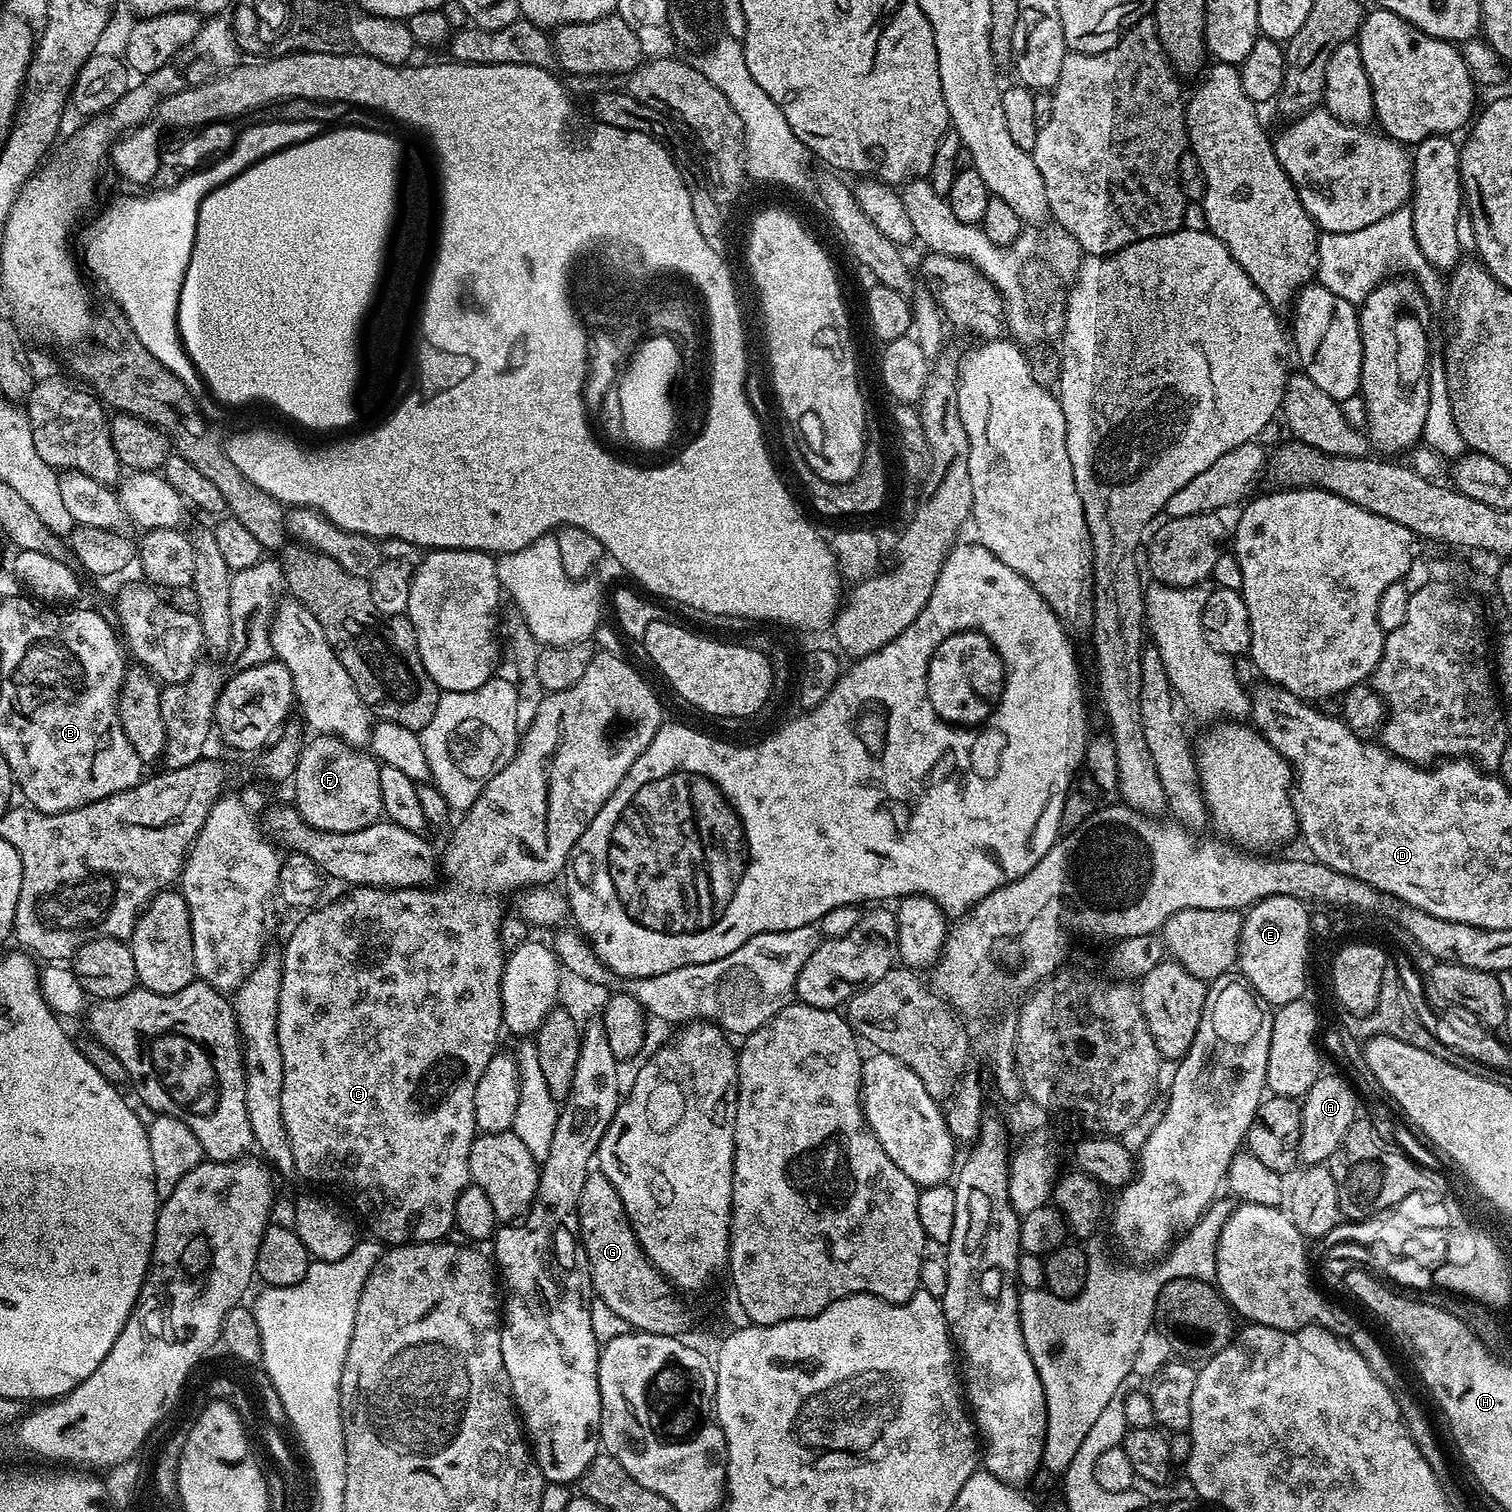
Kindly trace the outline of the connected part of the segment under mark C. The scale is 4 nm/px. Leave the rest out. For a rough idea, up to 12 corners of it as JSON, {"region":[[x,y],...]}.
{"region":[[597,651],[444,885],[282,947],[295,1175],[443,1241],[502,1033],[496,896],[547,885],[666,716]]}

